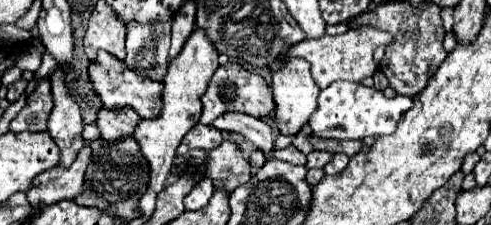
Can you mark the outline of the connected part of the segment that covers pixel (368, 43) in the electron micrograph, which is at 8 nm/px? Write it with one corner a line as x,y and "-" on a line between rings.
369,25
357,27
357,29
349,29
343,35
323,35
319,39
305,39
301,43
295,43
287,57
303,57
311,63
311,73
315,83
325,89
327,85
339,81
339,79
347,79
347,81
355,81
359,83
365,77
371,77
377,71
377,63
373,61
373,53
377,47
387,47
391,45
391,35
379,29
373,29

